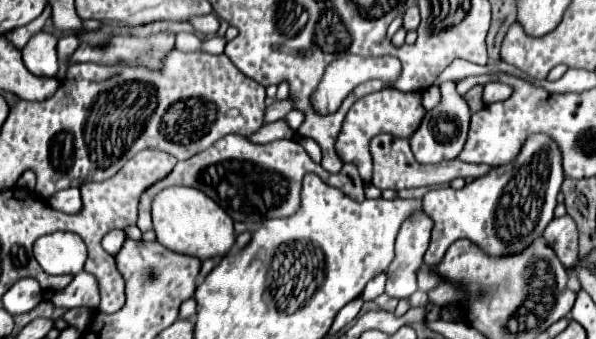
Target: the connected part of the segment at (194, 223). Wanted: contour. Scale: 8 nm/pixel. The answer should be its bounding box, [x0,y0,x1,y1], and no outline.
[151,185,235,261]

